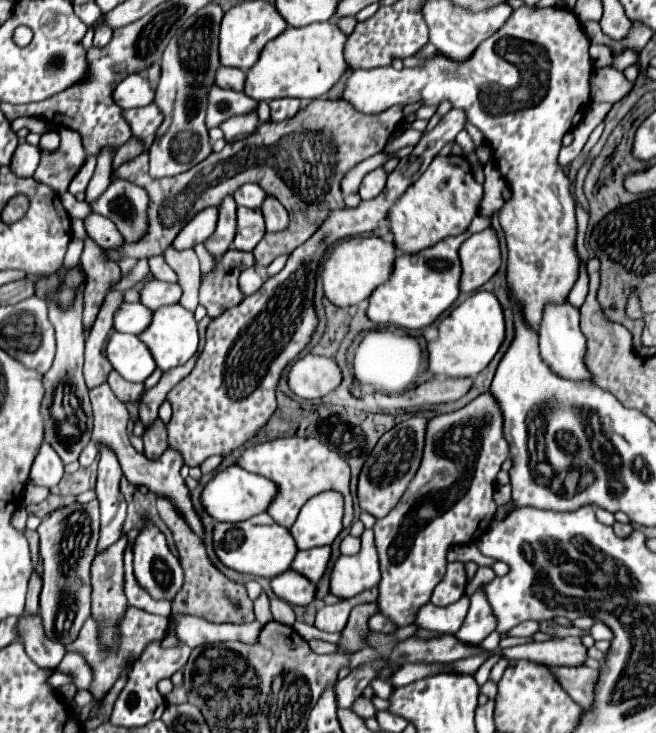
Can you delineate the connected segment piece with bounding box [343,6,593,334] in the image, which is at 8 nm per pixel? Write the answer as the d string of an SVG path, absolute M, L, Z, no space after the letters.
M521 6L515 8L507 22L493 36L483 40L467 60L457 62L447 58L445 54L435 54L421 66L401 72L387 68L353 70L343 92L343 98L365 114L377 114L395 104L405 106L419 102L423 106L439 106L447 100L453 108L463 108L469 122L485 134L485 138L491 142L493 160L513 192L511 200L505 202L499 212L509 248L507 288L517 302L521 316L535 334L539 332L545 306L567 302L567 296L579 278L579 254L575 248L575 200L571 196L571 180L557 164L557 154L561 148L561 138L577 128L591 104L591 72L593 62L589 56L589 38L581 30L581 24L571 10L557 6Z

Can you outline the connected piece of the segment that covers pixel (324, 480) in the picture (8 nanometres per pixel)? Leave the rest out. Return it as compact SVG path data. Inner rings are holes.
M279 438L267 444L257 444L255 448L245 450L245 454L239 458L237 466L267 476L269 480L275 480L279 486L279 494L273 500L271 508L269 508L269 516L285 526L291 528L301 506L315 494L325 492L325 490L337 490L343 494L345 498L345 520L347 520L347 528L351 526L353 520L353 500L349 494L349 464L333 450L329 450L325 444L321 444L315 438Z

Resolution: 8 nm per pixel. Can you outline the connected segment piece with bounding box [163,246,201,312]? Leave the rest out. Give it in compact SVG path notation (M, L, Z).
M167 246L167 250L163 252L165 262L177 270L179 276L179 286L183 288L183 296L181 296L181 304L195 312L195 308L199 306L199 298L197 298L197 288L201 282L201 272L199 272L199 260L193 248L187 250L175 250L173 246Z

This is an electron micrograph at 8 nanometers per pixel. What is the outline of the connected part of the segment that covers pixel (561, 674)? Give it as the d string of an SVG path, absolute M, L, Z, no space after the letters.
M547 666L563 690L583 708L589 708L597 670L587 666Z

